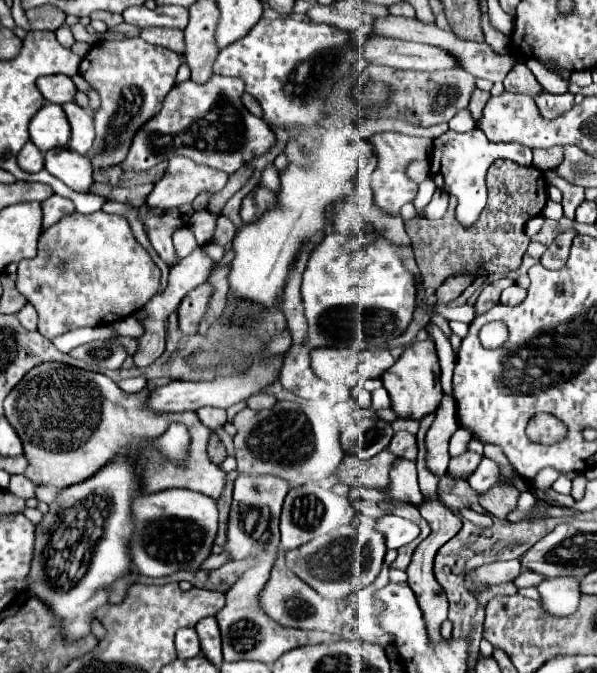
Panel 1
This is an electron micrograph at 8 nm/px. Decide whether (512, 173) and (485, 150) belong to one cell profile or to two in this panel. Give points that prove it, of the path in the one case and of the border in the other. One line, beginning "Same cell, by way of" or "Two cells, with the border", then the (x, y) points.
Two cells, with the border (480, 217), (488, 200), (487, 174), (490, 166), (498, 159), (513, 160), (513, 162), (523, 166), (532, 165)

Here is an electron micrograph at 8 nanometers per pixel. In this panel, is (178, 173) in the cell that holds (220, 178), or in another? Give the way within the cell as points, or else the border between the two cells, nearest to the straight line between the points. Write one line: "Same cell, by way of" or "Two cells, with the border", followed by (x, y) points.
Same cell, by way of (194, 177)

